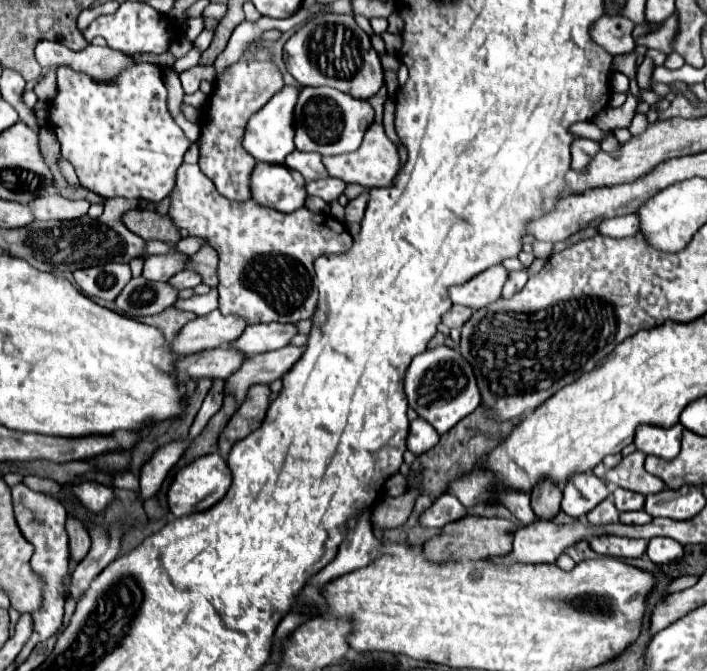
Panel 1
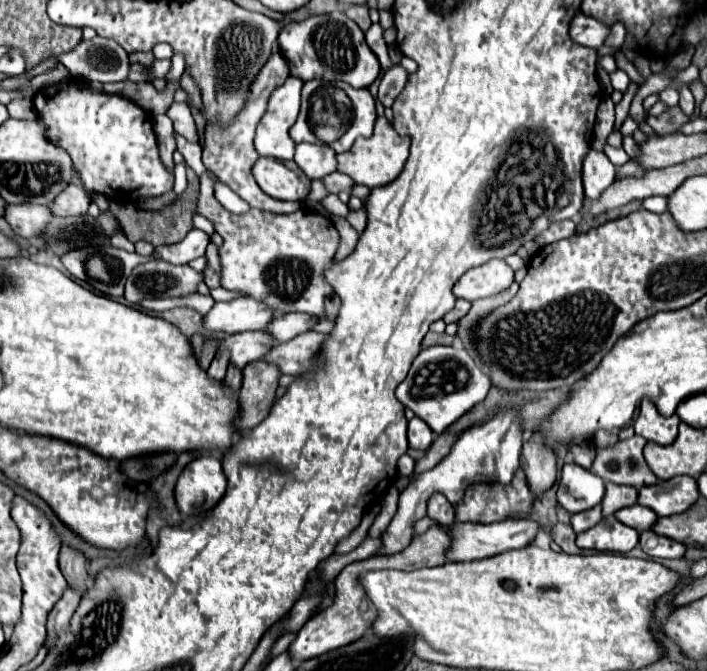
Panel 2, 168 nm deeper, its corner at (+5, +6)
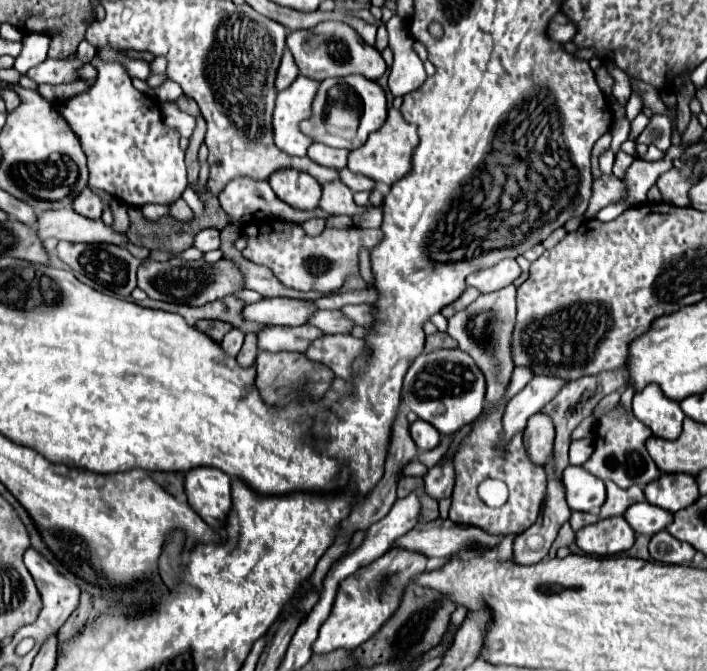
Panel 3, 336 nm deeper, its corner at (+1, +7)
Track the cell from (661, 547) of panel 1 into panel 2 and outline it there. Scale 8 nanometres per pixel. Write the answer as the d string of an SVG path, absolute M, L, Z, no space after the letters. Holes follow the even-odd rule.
M654 531L640 533L640 547L652 559L680 559L686 551L684 543L656 535Z

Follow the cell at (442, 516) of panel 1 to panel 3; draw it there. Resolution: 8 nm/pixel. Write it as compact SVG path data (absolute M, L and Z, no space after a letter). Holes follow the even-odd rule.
M452 458L446 460L446 464L436 464L428 470L428 474L424 476L424 484L426 484L426 494L442 500L452 496L452 488L454 488L454 464Z

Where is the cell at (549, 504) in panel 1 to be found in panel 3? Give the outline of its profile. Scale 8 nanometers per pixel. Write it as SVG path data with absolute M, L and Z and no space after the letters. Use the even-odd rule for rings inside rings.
M544 412L530 416L524 428L524 444L536 464L544 464L554 454L554 424Z

